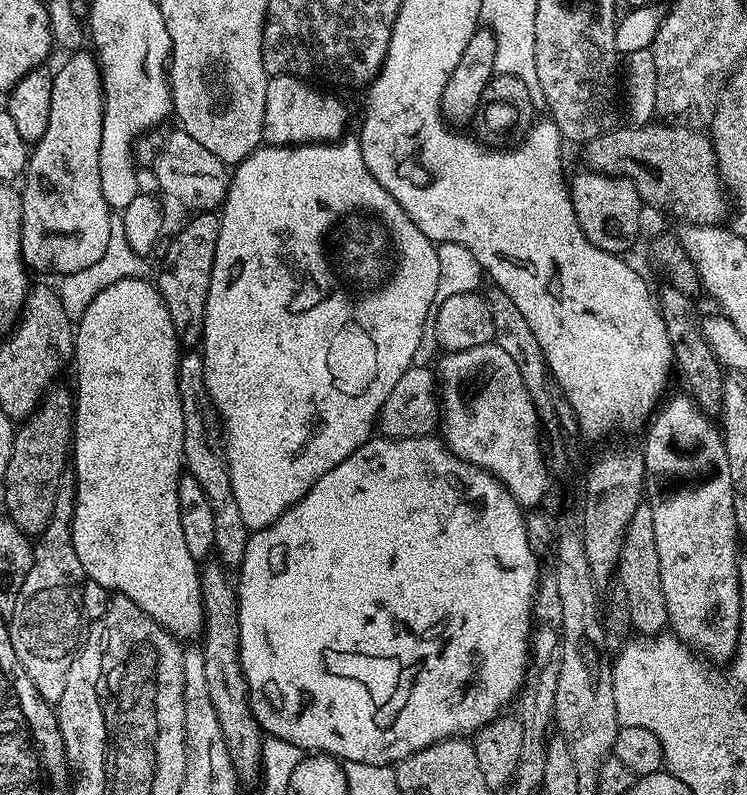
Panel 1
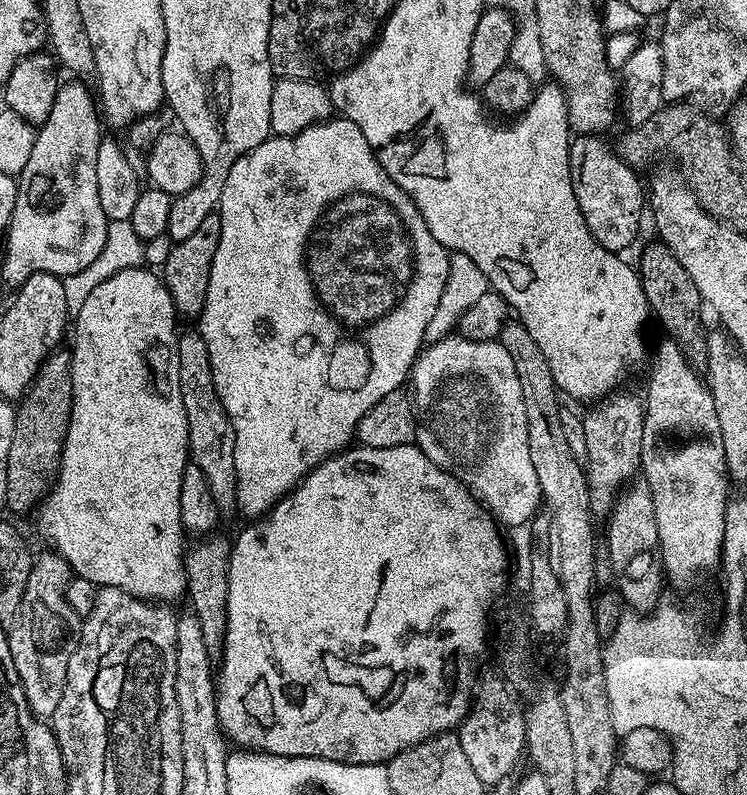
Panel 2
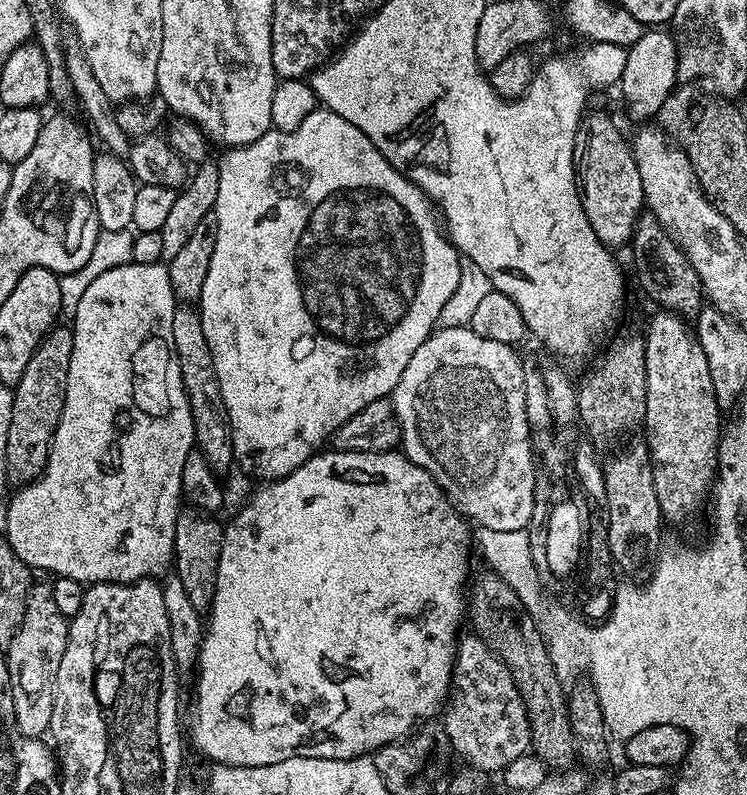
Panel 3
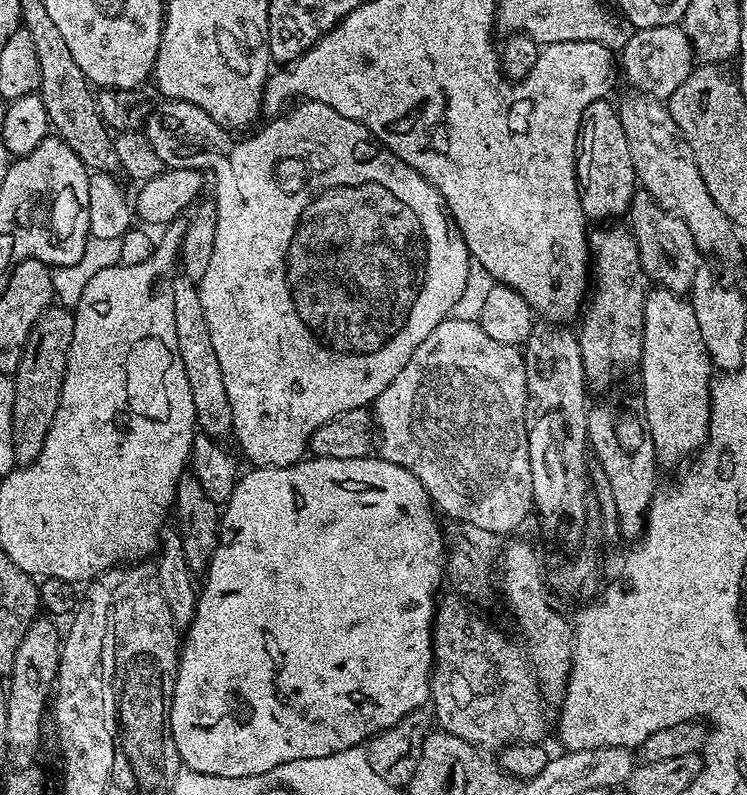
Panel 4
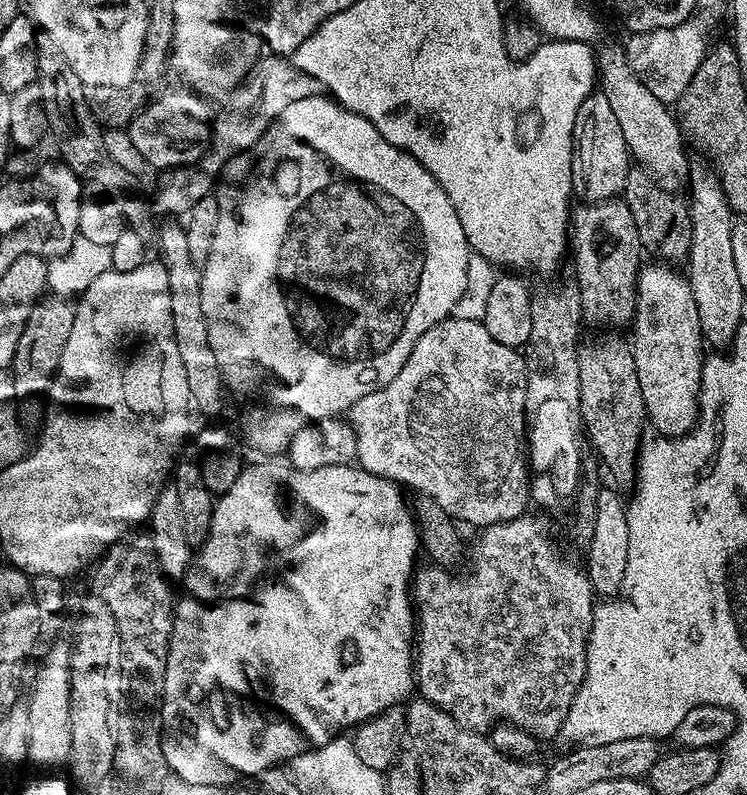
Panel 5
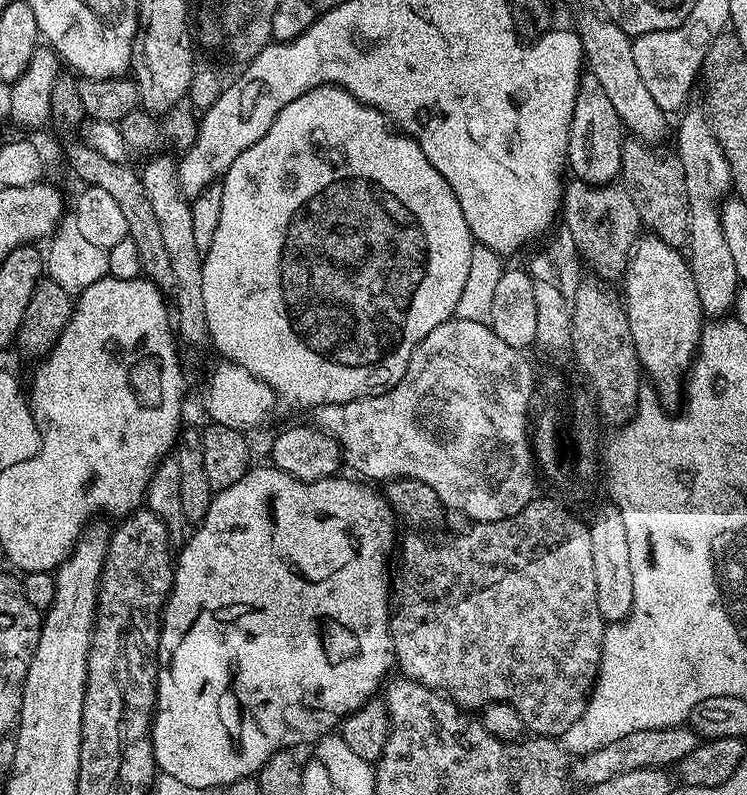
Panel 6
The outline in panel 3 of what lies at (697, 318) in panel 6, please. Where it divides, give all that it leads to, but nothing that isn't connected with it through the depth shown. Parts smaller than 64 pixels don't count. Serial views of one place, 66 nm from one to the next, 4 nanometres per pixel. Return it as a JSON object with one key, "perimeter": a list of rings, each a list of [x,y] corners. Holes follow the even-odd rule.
{"perimeter":[[[663,310],[655,313],[657,316],[648,324],[648,332],[644,336],[644,353],[646,354],[646,414],[642,425],[642,436],[648,445],[648,453],[652,459],[652,469],[654,470],[654,490],[658,494],[658,506],[660,515],[665,521],[684,520],[687,516],[692,516],[700,508],[700,503],[707,501],[710,496],[710,489],[713,480],[718,475],[718,465],[716,463],[716,449],[720,446],[722,427],[720,428],[720,415],[722,409],[718,398],[714,394],[714,382],[710,379],[710,366],[706,363],[706,354],[702,354],[702,346],[698,342],[693,325],[685,317],[677,316],[674,312]]]}

